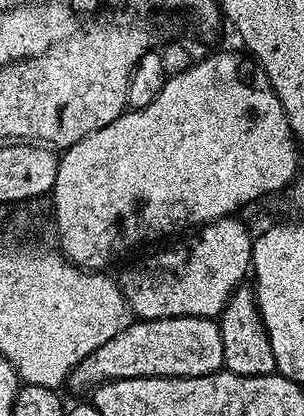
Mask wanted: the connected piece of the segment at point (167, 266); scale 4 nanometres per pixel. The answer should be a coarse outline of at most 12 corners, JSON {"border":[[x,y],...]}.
{"border":[[229,216],[130,263],[140,320],[219,319],[254,234]]}

